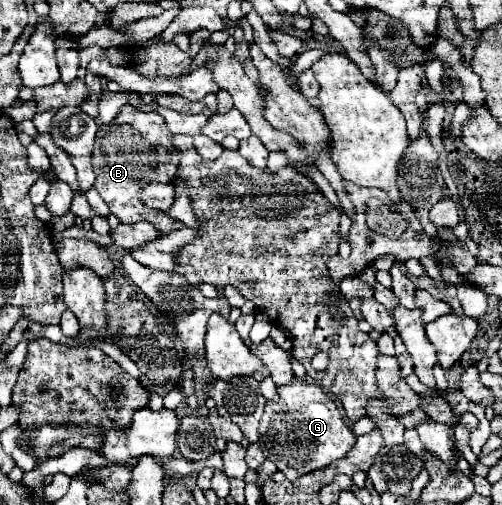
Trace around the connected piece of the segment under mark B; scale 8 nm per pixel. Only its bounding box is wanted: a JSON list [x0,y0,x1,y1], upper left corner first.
[92,107,184,235]

